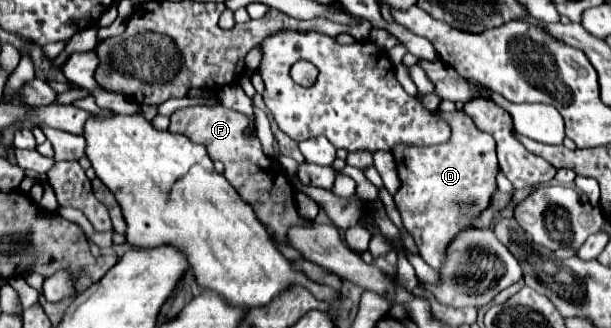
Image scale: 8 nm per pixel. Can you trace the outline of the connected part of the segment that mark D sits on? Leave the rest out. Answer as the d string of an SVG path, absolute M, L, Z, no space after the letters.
M456 110L452 114L450 112L438 112L438 114L442 114L442 118L446 118L446 122L450 122L450 128L452 128L452 136L446 144L424 146L424 148L398 146L398 150L394 150L398 176L402 182L398 194L394 196L396 208L400 210L404 228L408 230L408 234L414 238L418 246L418 254L426 264L430 264L436 270L438 266L442 266L444 250L454 238L454 234L458 234L466 226L472 226L472 220L486 210L490 196L496 190L496 172L498 172L494 138L490 134L478 130L478 126L472 122L472 118L466 112Z

